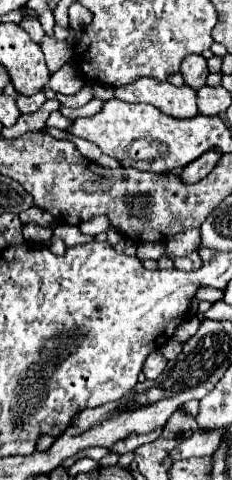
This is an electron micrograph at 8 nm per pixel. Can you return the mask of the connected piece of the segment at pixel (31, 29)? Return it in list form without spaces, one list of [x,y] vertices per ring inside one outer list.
[[[27,18],[21,22],[21,26],[31,34],[31,38],[35,38],[35,42],[41,42],[41,24],[37,18]]]

